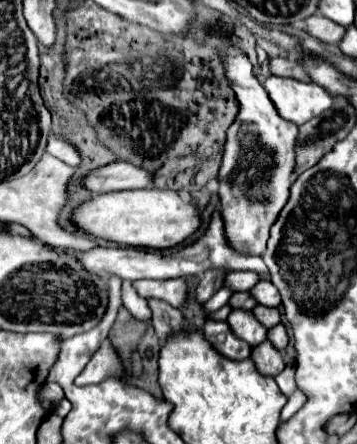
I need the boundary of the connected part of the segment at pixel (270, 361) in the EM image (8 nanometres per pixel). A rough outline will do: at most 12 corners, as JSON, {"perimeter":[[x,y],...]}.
{"perimeter":[[269,341],[253,347],[251,361],[261,375],[279,375],[281,353]]}

